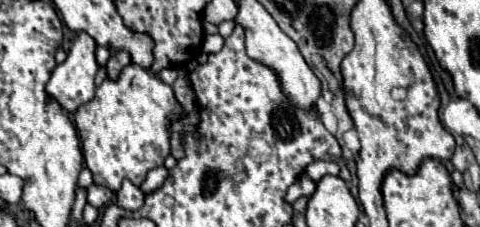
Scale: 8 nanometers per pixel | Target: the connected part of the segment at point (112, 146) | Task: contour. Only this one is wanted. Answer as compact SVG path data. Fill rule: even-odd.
M140 65L126 67L116 83L112 83L110 79L108 83L102 83L96 89L94 99L84 103L84 107L80 107L74 113L74 123L80 135L80 143L82 143L82 155L84 155L88 169L94 175L94 183L108 187L110 191L118 191L122 181L128 179L140 187L146 173L150 169L160 167L164 159L170 155L170 127L172 127L172 121L180 119L182 115L184 111L180 103L176 101L172 87L162 83L160 77L144 71Z

